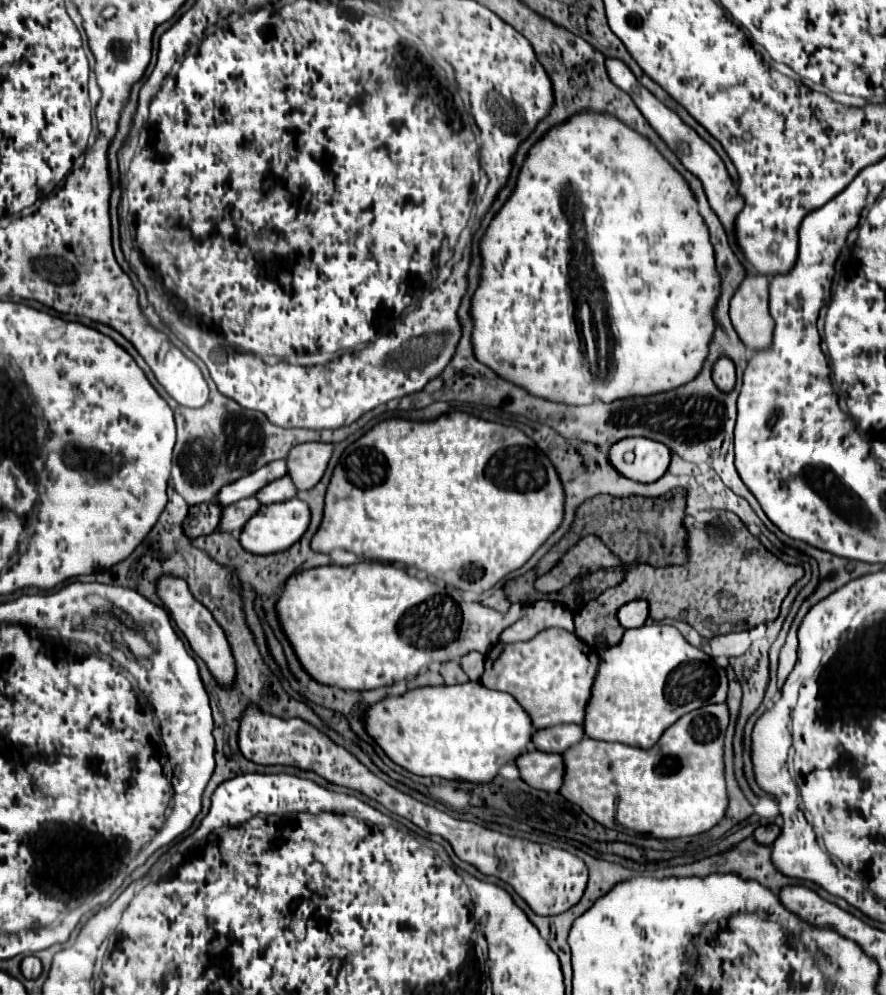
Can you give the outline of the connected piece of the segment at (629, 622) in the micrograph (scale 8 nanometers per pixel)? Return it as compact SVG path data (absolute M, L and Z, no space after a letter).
M632 601L632 603L624 605L618 611L618 619L626 629L642 627L648 619L648 603L646 601Z

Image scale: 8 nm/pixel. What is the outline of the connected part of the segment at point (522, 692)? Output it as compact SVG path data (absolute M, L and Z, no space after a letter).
M548 627L534 635L528 641L522 643L498 643L488 655L486 655L486 671L484 671L484 687L510 693L530 715L532 729L544 729L560 723L576 723L582 725L584 721L584 707L588 703L588 695L596 677L598 667L598 651L594 647L588 647L582 639L578 639L574 633L560 629L560 627Z

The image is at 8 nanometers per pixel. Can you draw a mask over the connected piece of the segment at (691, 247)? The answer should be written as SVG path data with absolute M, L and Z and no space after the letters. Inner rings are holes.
M580 111L566 119L564 125L552 127L526 155L524 167L518 173L516 187L500 211L490 221L484 237L480 239L480 255L482 255L482 271L480 271L480 285L472 295L470 301L470 317L474 321L472 329L472 351L474 357L490 367L498 377L508 379L510 383L522 387L530 395L538 395L542 399L564 403L564 405L590 405L596 399L602 403L614 403L618 399L628 399L632 395L656 395L666 393L676 387L682 387L698 377L702 365L708 357L708 345L714 337L716 321L714 321L714 307L722 291L720 273L714 261L714 247L710 243L708 227L698 213L698 201L688 185L688 181L660 155L656 145L652 145L644 135L630 129L620 119L614 119L610 113L596 113L596 111ZM588 301L588 315L612 315L608 319L614 339L614 353L612 364L608 367L606 379L596 379L590 373L590 367L584 359L582 341L578 325L574 323L574 315L580 315L582 305Z

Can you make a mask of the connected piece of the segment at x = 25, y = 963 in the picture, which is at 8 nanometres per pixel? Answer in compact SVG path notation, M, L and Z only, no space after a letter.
M30 955L30 957L24 957L22 959L22 975L26 979L38 979L40 971L42 971L42 963L40 963L38 957Z

